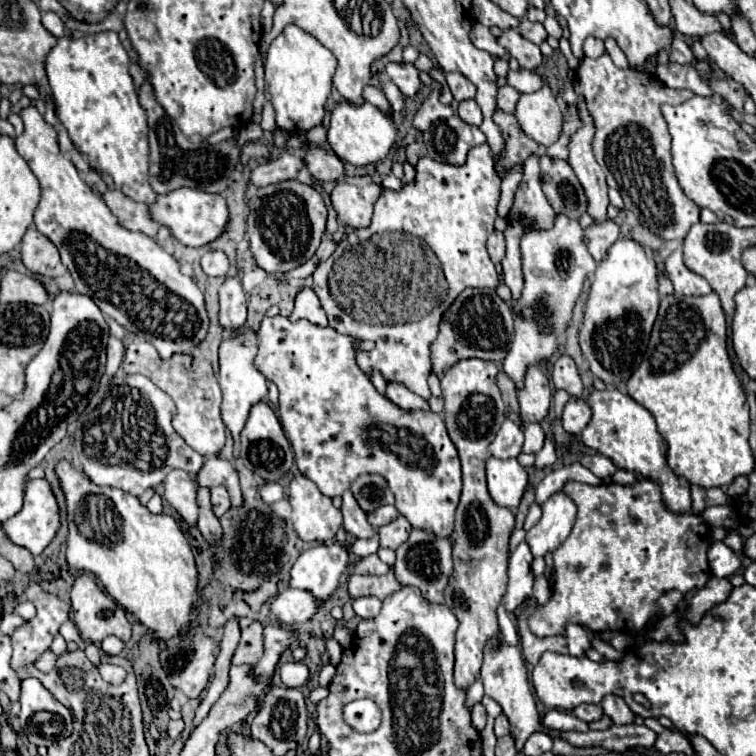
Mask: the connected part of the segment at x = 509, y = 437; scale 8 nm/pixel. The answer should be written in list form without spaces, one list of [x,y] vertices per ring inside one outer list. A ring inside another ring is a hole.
[[[507,419],[499,429],[497,437],[493,439],[493,443],[489,445],[489,455],[497,459],[509,459],[517,457],[521,447],[523,447],[523,433],[513,421]]]

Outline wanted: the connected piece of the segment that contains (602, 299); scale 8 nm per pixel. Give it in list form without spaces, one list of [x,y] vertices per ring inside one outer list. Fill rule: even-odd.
[[[617,239],[615,245],[609,249],[607,259],[601,261],[595,269],[595,279],[589,289],[589,299],[587,299],[587,309],[585,309],[585,321],[579,331],[579,345],[585,355],[585,359],[591,365],[591,373],[599,377],[607,387],[615,387],[625,391],[627,379],[633,375],[635,367],[643,361],[643,353],[649,343],[651,327],[655,323],[659,309],[659,293],[657,293],[657,269],[655,261],[651,261],[643,247],[631,239]]]

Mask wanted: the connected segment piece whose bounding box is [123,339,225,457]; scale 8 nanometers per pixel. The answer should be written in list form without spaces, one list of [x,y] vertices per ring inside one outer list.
[[[135,339],[125,351],[123,369],[125,373],[141,373],[149,377],[159,389],[171,395],[177,405],[177,417],[173,419],[173,427],[191,449],[195,449],[203,457],[215,457],[221,453],[225,445],[225,425],[219,417],[221,389],[207,359],[199,355],[173,355],[169,361],[161,361],[151,343]]]

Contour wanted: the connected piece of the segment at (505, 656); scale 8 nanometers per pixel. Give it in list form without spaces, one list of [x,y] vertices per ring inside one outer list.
[[[501,645],[499,649],[485,649],[485,659],[483,659],[483,667],[481,667],[481,681],[485,685],[485,695],[489,695],[491,699],[495,699],[501,707],[503,713],[507,715],[509,723],[511,723],[511,737],[515,739],[515,749],[517,755],[521,755],[521,749],[525,745],[525,741],[539,729],[543,729],[541,721],[539,721],[539,713],[535,707],[535,697],[529,685],[529,675],[527,675],[527,667],[525,667],[525,659],[519,647],[509,647],[509,645]]]

